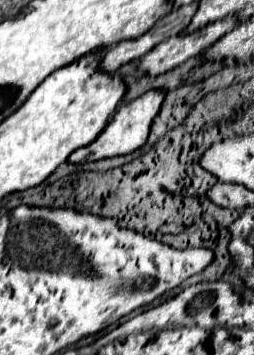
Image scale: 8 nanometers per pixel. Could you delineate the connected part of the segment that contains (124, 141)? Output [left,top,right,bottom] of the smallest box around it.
[69,88,167,162]

